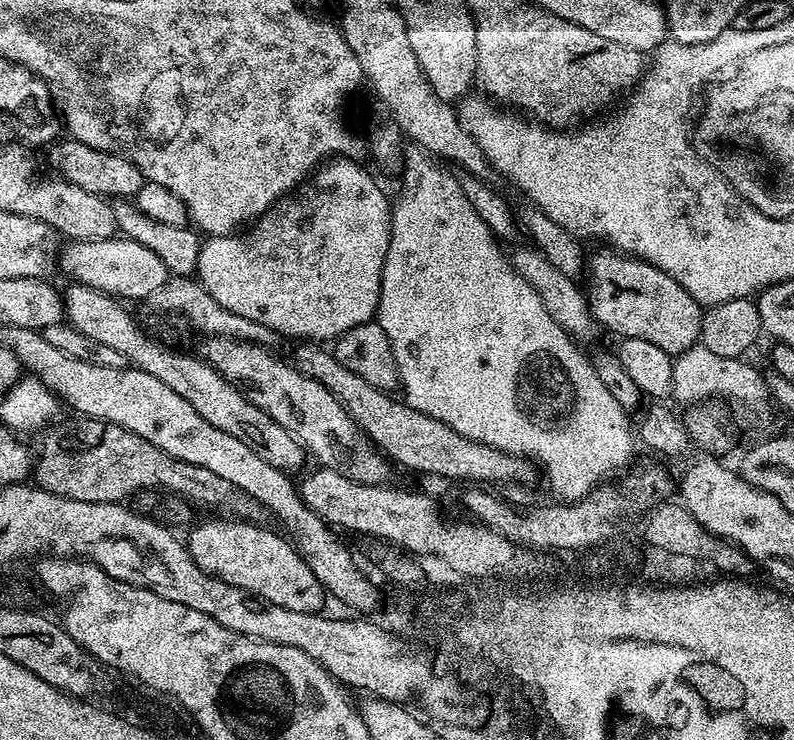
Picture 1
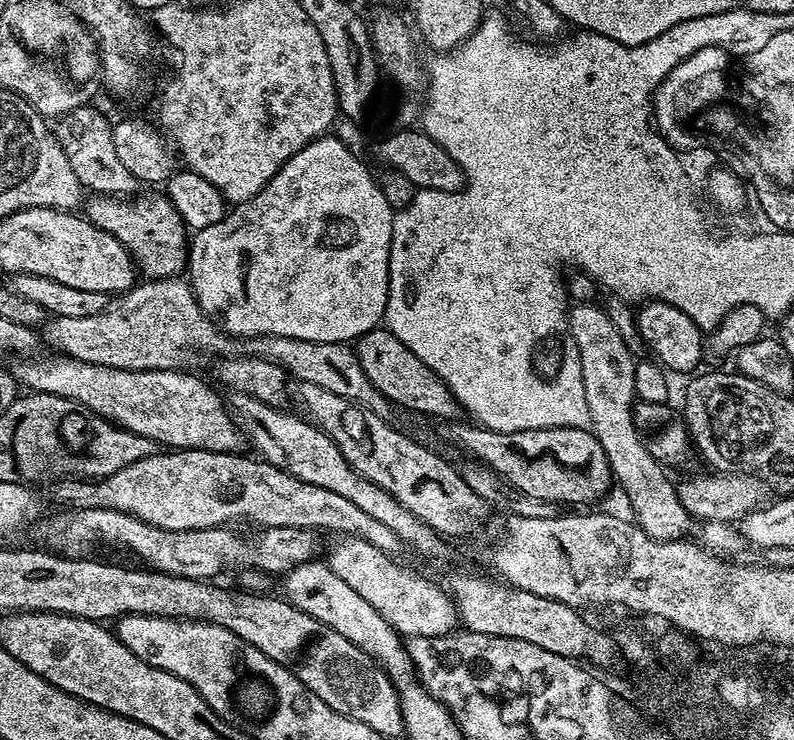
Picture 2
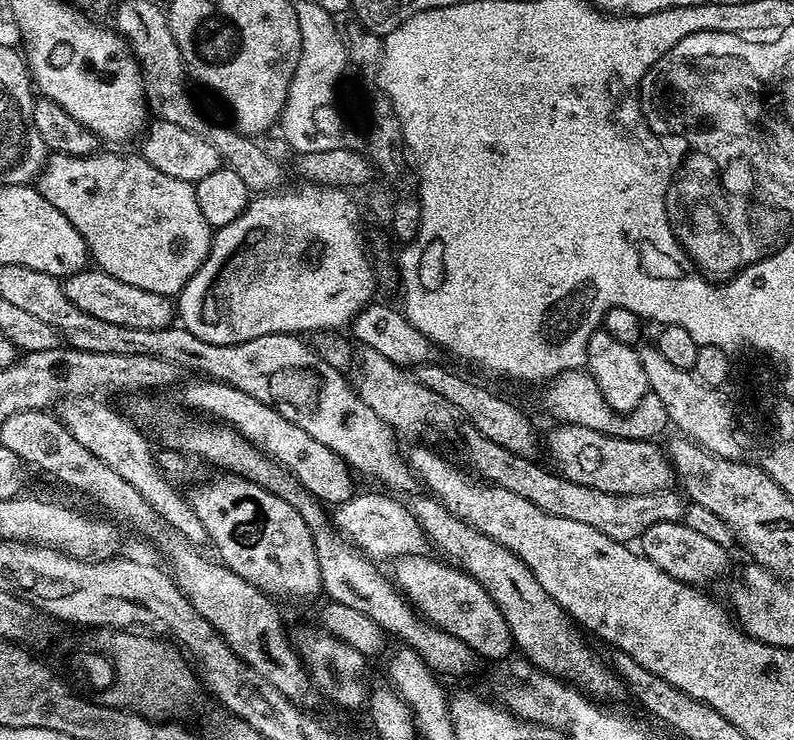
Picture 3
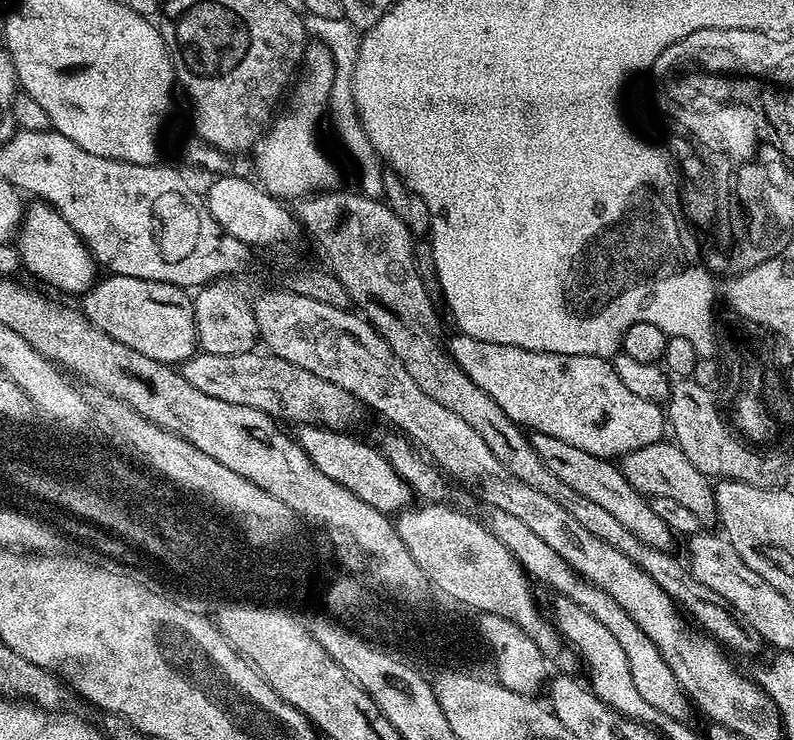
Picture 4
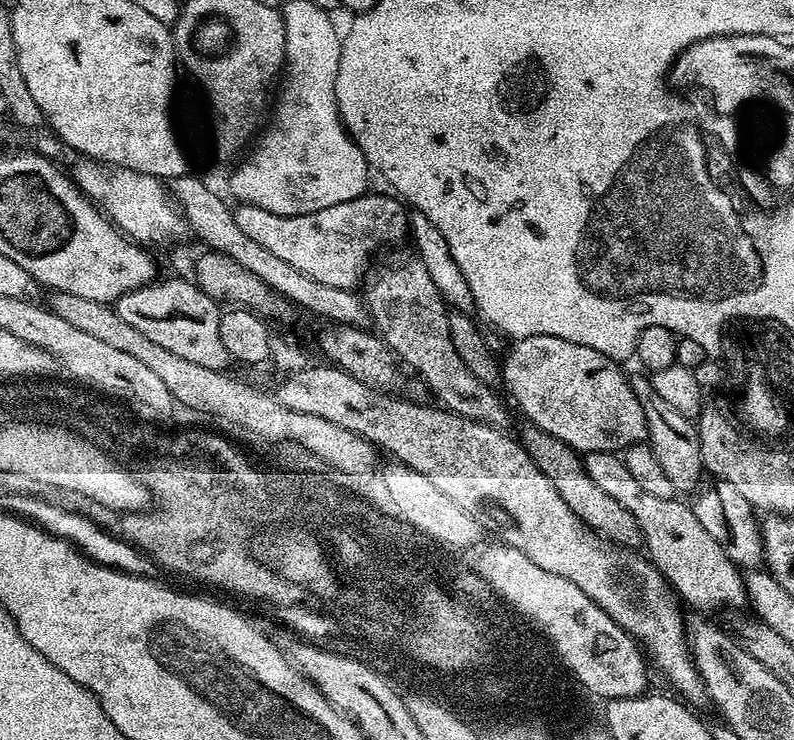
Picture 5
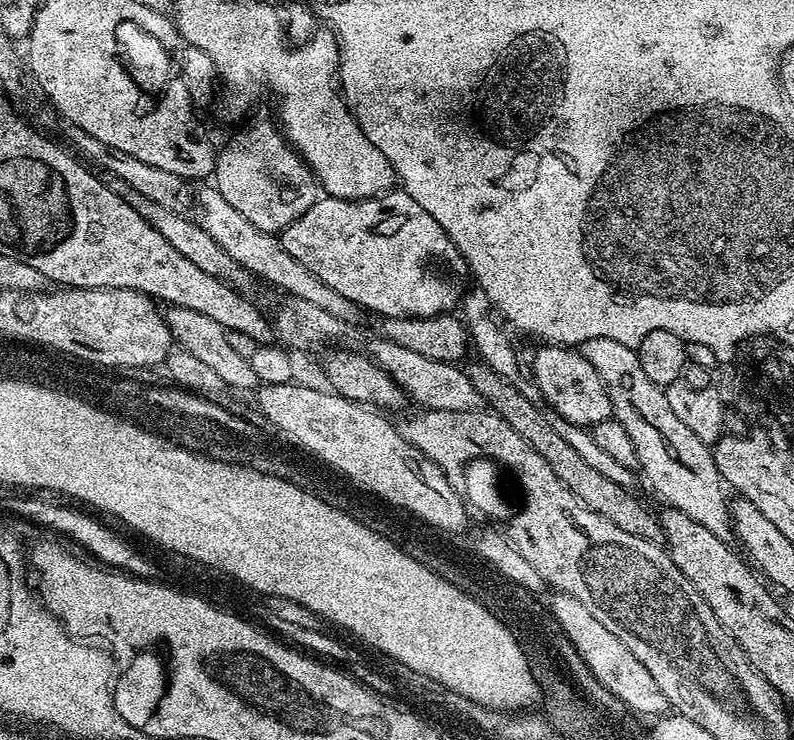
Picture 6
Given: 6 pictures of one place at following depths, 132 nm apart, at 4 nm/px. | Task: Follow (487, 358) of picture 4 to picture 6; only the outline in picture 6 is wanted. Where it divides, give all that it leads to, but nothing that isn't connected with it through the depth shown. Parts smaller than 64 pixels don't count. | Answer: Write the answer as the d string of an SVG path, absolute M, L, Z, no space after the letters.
M546 346L536 352L532 360L532 376L544 395L544 400L572 426L593 426L613 415L608 387L602 382L598 370L572 346Z

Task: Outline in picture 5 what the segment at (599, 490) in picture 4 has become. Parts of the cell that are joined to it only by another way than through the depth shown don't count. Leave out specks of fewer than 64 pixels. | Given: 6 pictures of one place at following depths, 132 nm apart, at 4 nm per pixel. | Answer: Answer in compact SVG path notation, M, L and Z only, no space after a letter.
M586 452L583 453L582 463L595 485L606 490L610 498L626 506L626 510L638 518L647 559L661 572L685 605L688 603L692 608L712 612L715 608L740 610L749 603L741 569L728 557L726 550L714 542L712 535L702 527L702 522L698 522L691 506L685 501L683 504L680 498L658 498L642 490L624 465L623 455L615 452Z

